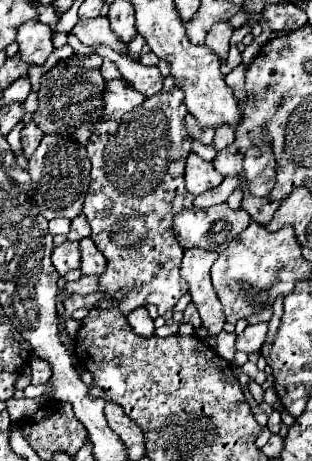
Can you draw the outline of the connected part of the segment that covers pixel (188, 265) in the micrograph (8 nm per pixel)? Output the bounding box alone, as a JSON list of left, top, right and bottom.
[182,250,226,336]

